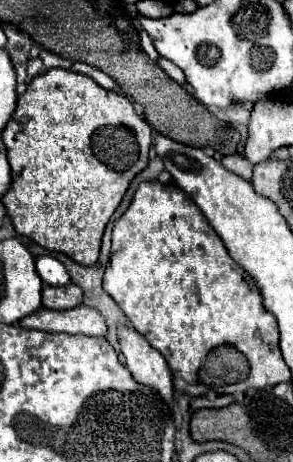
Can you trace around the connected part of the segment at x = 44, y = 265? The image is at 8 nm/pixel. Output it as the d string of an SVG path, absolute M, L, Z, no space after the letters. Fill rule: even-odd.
M40 256L40 258L36 258L36 270L38 270L38 274L40 274L44 284L64 286L64 284L70 282L70 276L68 276L64 264L58 262L52 256Z

